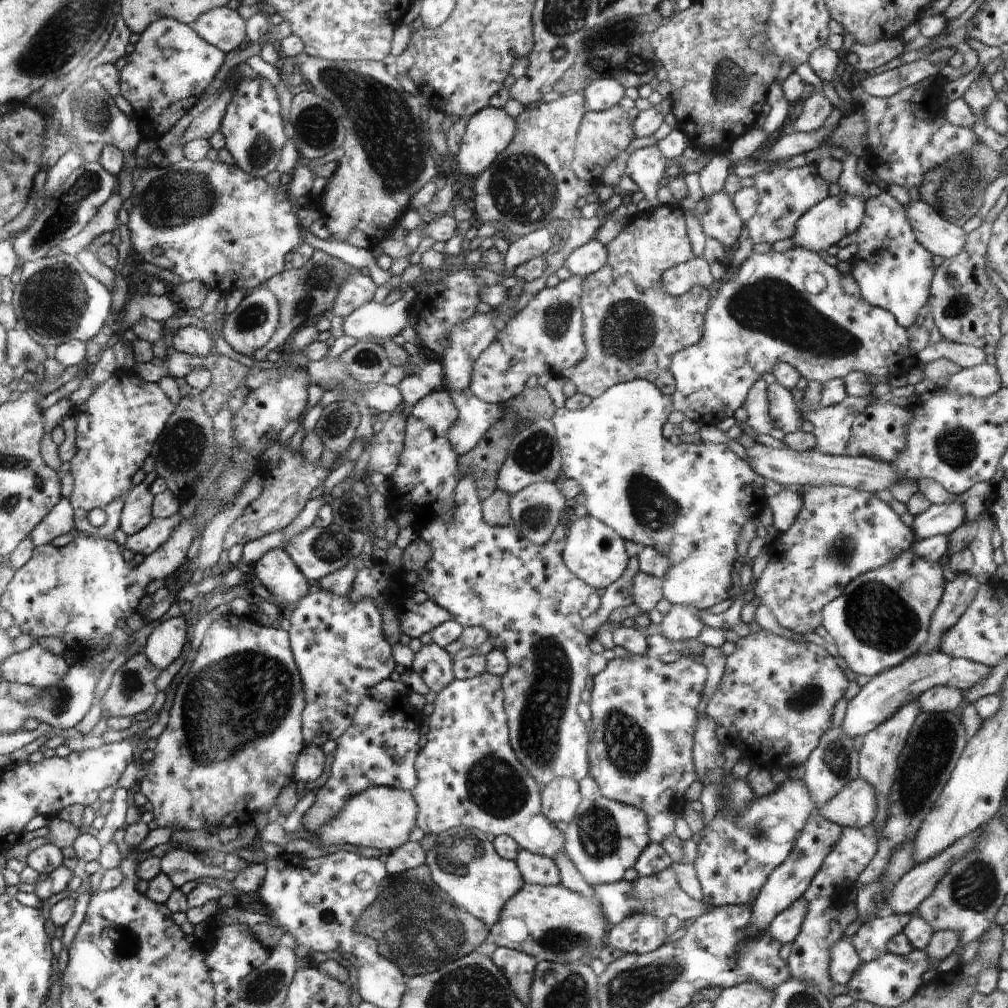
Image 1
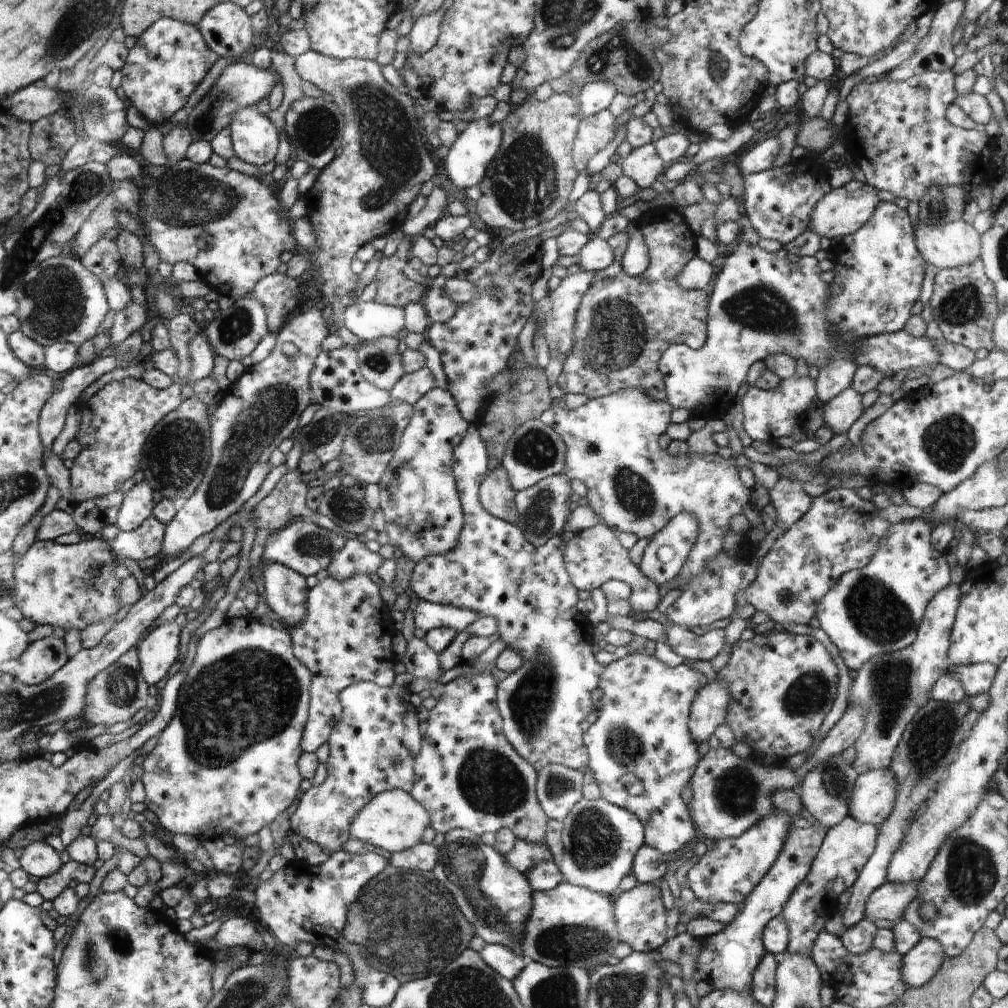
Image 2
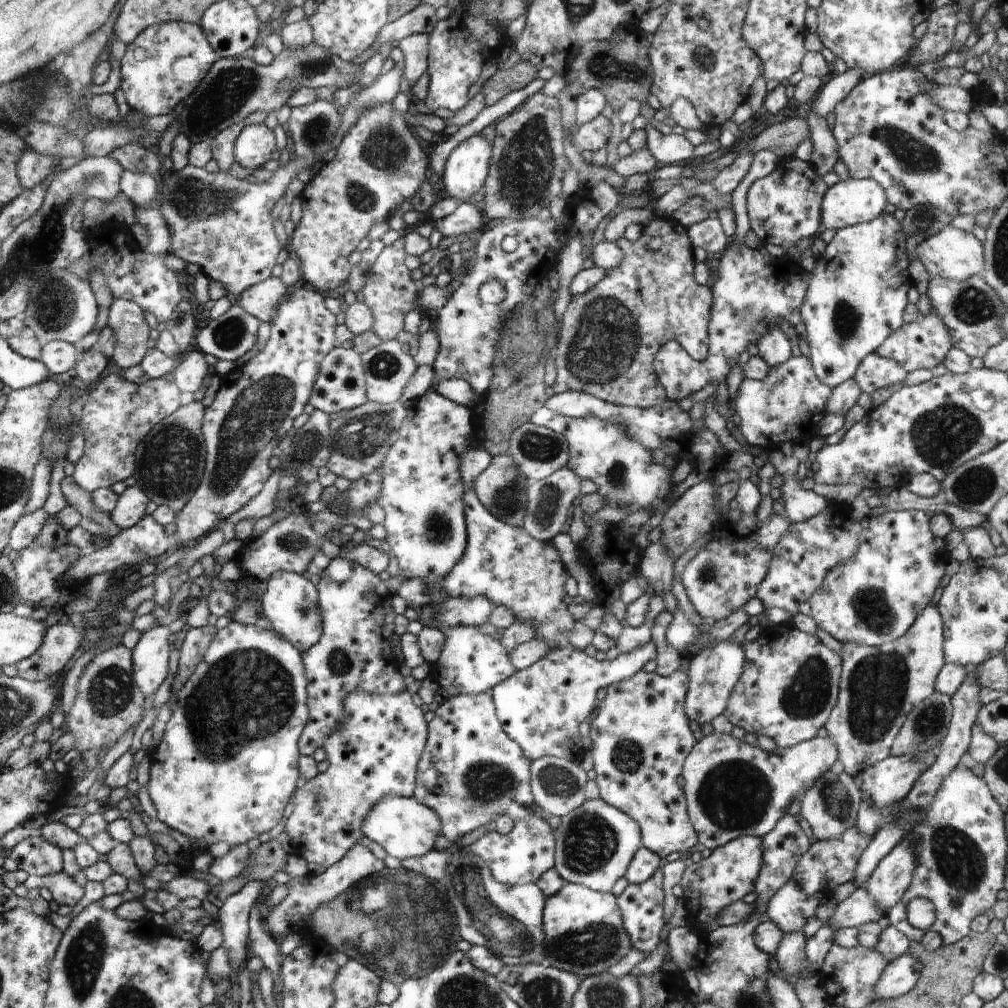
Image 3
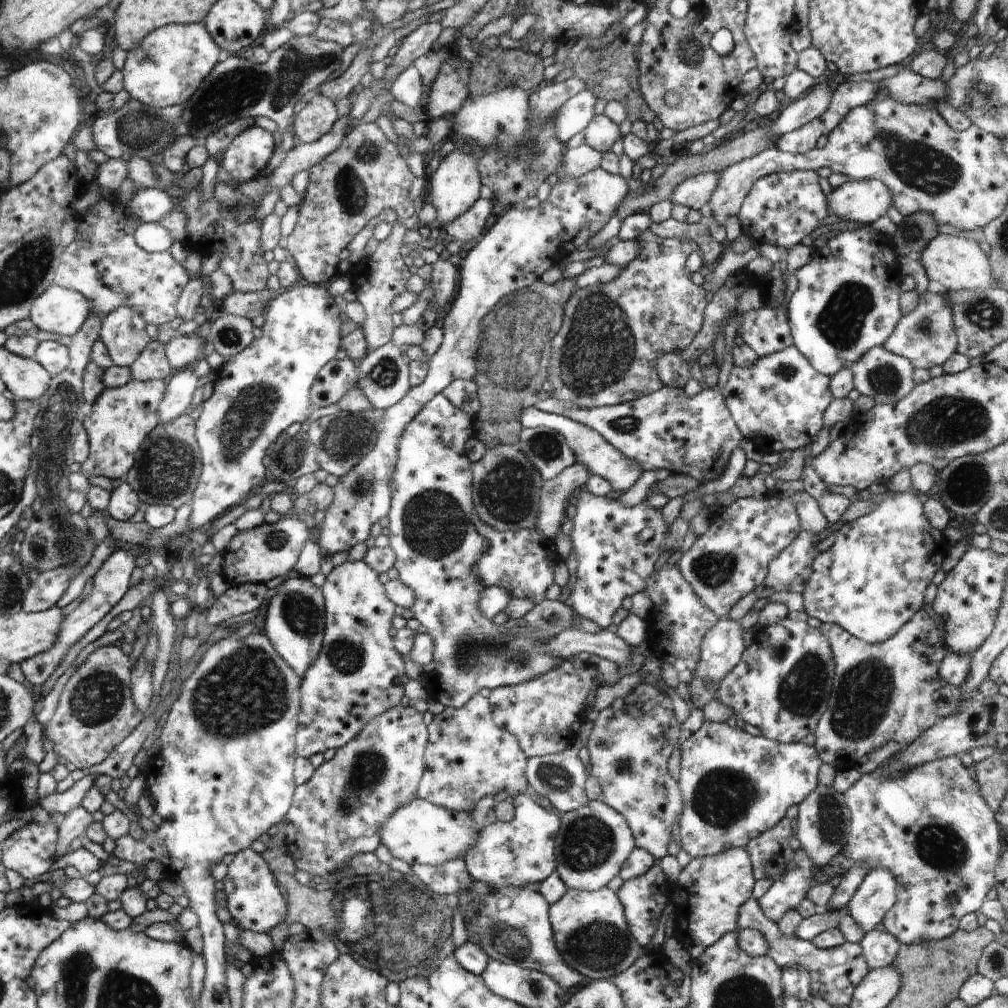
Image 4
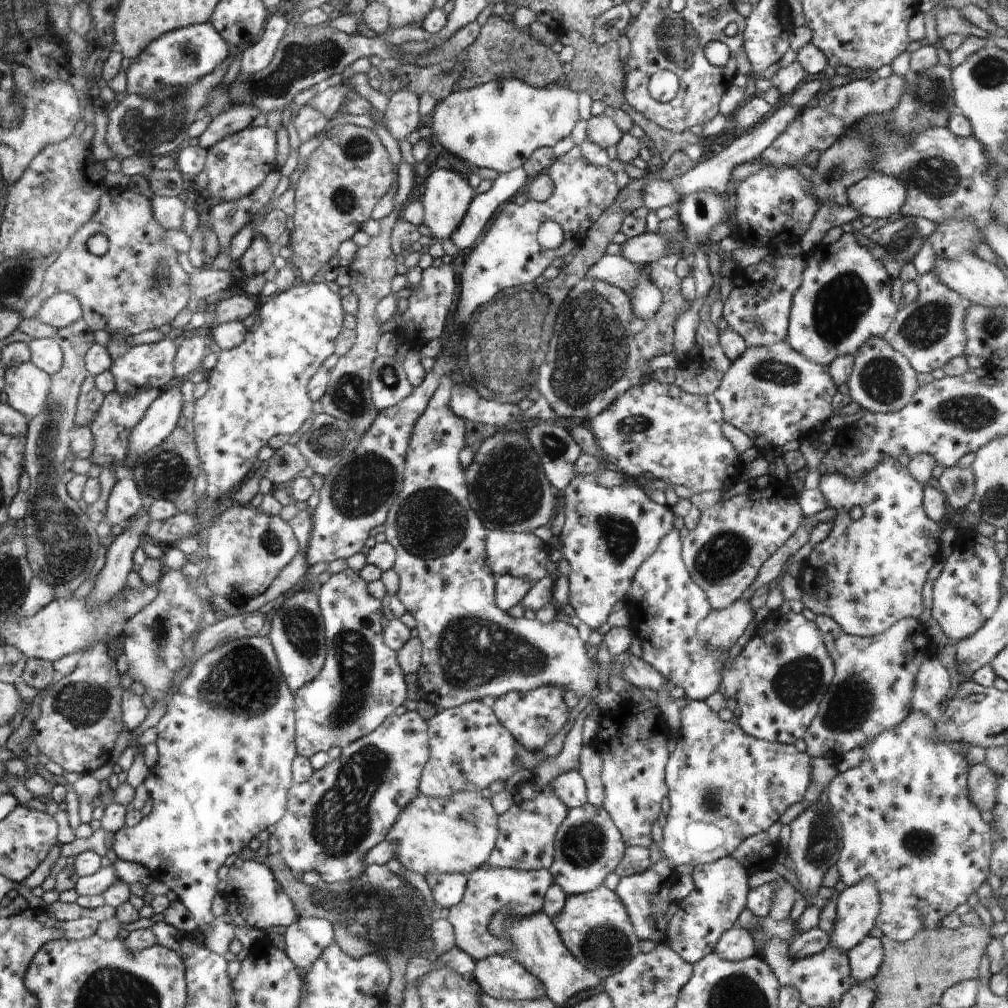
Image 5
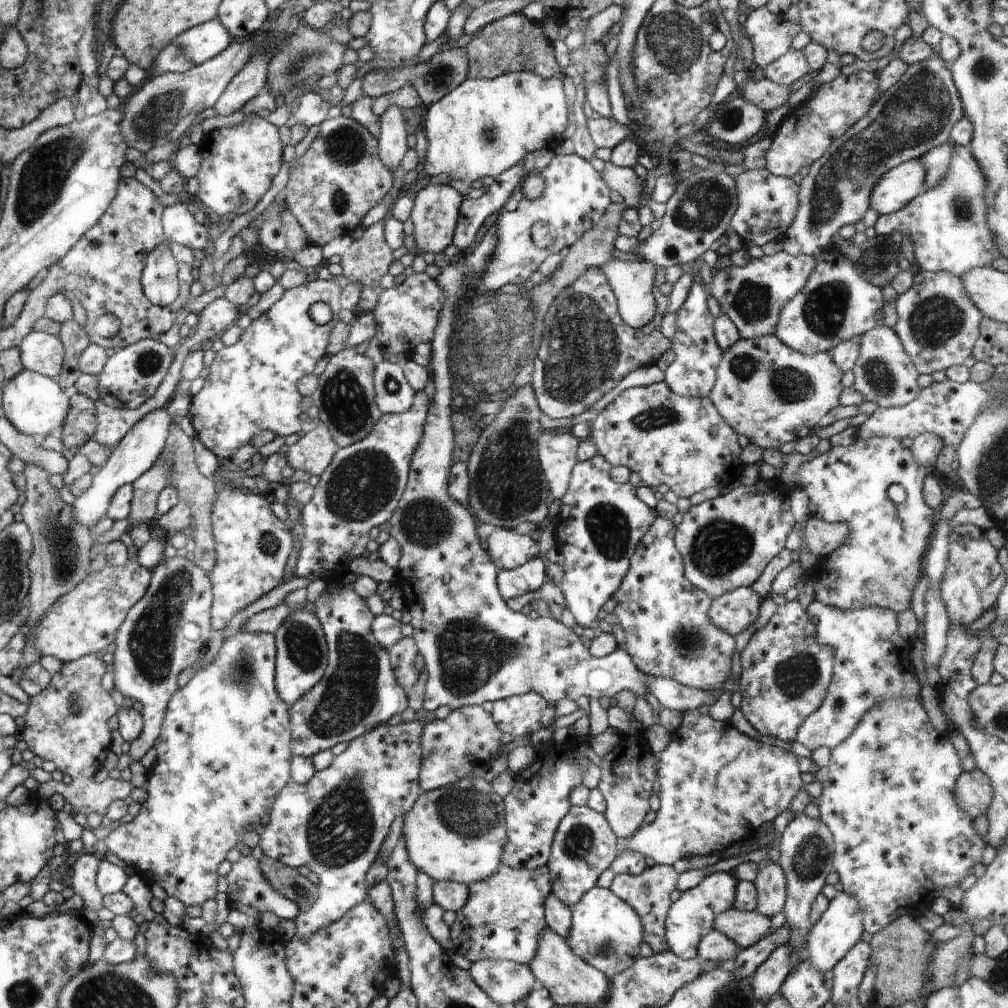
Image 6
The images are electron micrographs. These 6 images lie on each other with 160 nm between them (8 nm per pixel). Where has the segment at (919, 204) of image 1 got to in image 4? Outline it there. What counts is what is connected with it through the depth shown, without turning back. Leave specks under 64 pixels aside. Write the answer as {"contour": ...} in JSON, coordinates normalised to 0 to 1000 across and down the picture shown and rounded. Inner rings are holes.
{"contour":[[[933,231],[916,248],[913,260],[922,278],[933,280],[938,286],[938,290],[976,288],[989,282],[985,277],[985,268],[982,266],[981,256],[965,237]]]}

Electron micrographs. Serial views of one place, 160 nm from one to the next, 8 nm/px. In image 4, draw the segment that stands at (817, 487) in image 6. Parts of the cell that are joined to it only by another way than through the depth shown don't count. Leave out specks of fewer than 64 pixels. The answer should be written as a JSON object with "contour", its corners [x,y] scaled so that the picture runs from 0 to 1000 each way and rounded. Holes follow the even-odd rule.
{"contour":[[[905,486],[889,489],[883,487],[879,493],[870,495],[868,503],[857,512],[846,517],[837,518],[829,522],[829,537],[825,542],[814,548],[807,558],[807,566],[804,573],[801,575],[798,587],[796,588],[798,596],[798,605],[805,612],[812,613],[815,618],[825,618],[834,621],[841,629],[859,636],[860,638],[874,638],[887,631],[905,612],[917,601],[917,586],[919,582],[925,577],[927,569],[935,563],[935,556],[938,553],[938,546],[938,532],[935,527],[929,526],[923,517],[919,514],[916,507],[916,496],[912,490]]]}

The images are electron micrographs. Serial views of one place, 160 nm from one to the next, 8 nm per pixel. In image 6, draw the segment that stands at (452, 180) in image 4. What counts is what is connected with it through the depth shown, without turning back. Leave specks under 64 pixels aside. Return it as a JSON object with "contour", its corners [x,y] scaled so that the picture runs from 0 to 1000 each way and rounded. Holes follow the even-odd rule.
{"contour":[[[426,183],[415,190],[413,197],[410,198],[407,215],[411,222],[410,235],[413,242],[415,242],[412,250],[429,250],[429,252],[433,252],[440,249],[445,242],[449,242],[455,206],[461,196],[446,183]]]}

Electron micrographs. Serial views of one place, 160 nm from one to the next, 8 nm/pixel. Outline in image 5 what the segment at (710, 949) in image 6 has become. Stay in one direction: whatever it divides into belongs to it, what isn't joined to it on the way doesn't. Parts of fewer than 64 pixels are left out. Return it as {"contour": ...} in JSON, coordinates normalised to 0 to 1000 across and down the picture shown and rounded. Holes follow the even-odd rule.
{"contour":[[[730,918],[715,927],[708,943],[720,952],[733,953],[751,946],[751,937],[743,923]]]}

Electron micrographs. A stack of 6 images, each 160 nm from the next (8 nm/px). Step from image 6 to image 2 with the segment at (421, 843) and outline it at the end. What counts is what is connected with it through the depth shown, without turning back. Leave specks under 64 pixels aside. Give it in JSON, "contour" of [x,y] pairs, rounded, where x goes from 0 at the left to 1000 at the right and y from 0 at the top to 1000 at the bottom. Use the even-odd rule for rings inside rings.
{"contour":[[[396,782],[377,787],[365,799],[361,800],[355,812],[349,815],[347,829],[354,831],[368,842],[375,839],[389,847],[407,843],[409,839],[419,835],[421,823],[427,817],[427,808],[423,802],[413,796],[408,788]]]}

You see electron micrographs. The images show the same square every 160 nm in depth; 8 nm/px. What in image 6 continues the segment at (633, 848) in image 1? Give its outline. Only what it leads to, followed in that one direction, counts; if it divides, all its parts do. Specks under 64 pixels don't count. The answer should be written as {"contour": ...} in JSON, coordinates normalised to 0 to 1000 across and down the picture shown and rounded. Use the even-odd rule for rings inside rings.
{"contour":[[[566,799],[563,808],[554,816],[545,854],[547,879],[552,889],[566,900],[589,878],[614,848],[612,829],[605,821],[599,807],[585,804],[581,799]]]}

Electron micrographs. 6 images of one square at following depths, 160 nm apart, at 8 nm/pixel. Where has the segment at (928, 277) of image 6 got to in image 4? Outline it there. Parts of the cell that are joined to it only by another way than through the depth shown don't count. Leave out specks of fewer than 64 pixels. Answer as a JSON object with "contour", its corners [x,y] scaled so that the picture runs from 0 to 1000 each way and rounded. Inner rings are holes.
{"contour":[[[918,290],[912,295],[909,306],[896,313],[887,329],[875,342],[880,348],[900,355],[907,365],[923,366],[936,362],[949,349],[949,331],[945,320],[945,310],[937,292]]]}

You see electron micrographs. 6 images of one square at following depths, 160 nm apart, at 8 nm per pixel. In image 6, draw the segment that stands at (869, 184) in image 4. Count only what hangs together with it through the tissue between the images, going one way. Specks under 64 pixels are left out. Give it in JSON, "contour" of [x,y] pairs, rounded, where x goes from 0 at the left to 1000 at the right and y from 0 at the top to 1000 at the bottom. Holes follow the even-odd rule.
{"contour":[[[912,158],[893,162],[867,182],[862,206],[872,214],[892,209],[919,188],[918,175],[918,165]]]}

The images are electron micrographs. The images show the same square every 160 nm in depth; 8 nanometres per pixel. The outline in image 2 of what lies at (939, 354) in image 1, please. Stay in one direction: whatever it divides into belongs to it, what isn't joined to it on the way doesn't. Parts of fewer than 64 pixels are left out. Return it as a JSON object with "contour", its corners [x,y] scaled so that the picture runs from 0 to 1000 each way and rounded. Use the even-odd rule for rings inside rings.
{"contour":[[[927,315],[919,323],[919,332],[923,335],[923,339],[927,339],[927,343],[933,347],[932,361],[936,361],[946,368],[958,368],[966,361],[967,349],[956,343],[938,339]]]}

